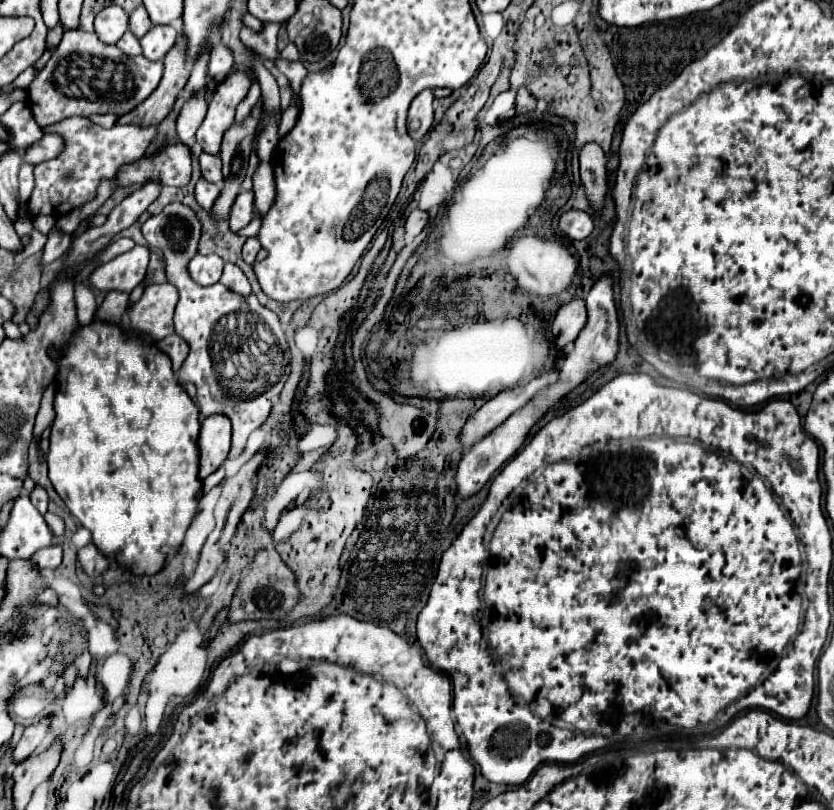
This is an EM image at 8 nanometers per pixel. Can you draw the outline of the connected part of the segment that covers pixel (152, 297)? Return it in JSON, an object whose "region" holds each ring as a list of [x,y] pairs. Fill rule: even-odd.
{"region":[[[170,283],[148,285],[142,297],[128,309],[132,329],[160,341],[174,333],[174,307],[178,303],[178,289]]]}

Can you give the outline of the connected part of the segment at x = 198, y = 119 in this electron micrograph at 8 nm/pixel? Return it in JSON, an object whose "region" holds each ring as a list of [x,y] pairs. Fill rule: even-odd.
{"region":[[[206,87],[194,95],[190,95],[180,111],[180,117],[176,121],[176,129],[178,129],[178,137],[180,139],[194,139],[200,123],[204,121],[206,115]]]}

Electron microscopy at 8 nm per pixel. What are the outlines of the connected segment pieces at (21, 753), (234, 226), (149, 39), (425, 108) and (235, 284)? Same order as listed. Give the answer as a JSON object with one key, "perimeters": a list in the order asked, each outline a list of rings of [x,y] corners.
{"perimeters":[[[[44,717],[38,725],[32,725],[32,727],[24,729],[22,739],[12,749],[12,761],[22,763],[30,755],[34,755],[38,749],[48,747],[52,743],[52,739],[54,739],[54,735],[50,733],[50,717]]],[[[244,191],[236,197],[232,211],[230,211],[230,231],[238,231],[242,227],[246,227],[250,223],[254,215],[254,193],[252,191]]],[[[152,25],[152,29],[140,39],[144,57],[152,61],[162,61],[170,47],[176,43],[176,29],[172,25]]],[[[424,89],[418,93],[408,109],[408,133],[412,139],[422,139],[434,121],[434,109],[432,109],[432,89]]],[[[226,263],[224,273],[222,273],[222,277],[220,277],[220,283],[226,285],[230,291],[242,295],[242,297],[248,297],[248,295],[252,293],[248,279],[246,279],[244,273],[242,273],[236,265],[232,265],[232,263]]]]}

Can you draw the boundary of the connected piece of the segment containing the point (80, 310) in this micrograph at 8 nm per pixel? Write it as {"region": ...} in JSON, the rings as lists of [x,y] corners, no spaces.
{"region":[[[76,283],[76,313],[78,313],[78,323],[80,325],[90,323],[94,319],[94,313],[96,313],[94,293],[84,283]]]}

